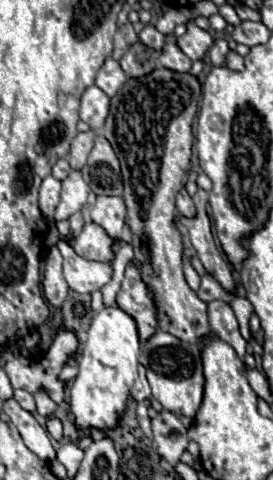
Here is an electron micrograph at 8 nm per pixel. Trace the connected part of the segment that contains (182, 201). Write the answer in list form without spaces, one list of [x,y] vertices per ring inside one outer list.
[[[185,188],[179,190],[179,194],[177,194],[177,210],[179,210],[183,216],[187,216],[187,218],[193,218],[193,216],[195,216],[193,200],[191,200],[191,196],[185,192]]]

